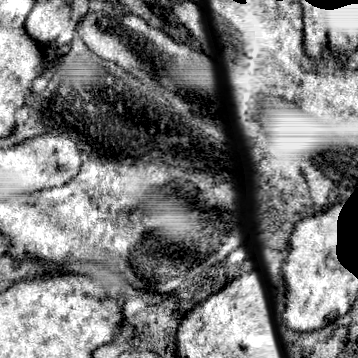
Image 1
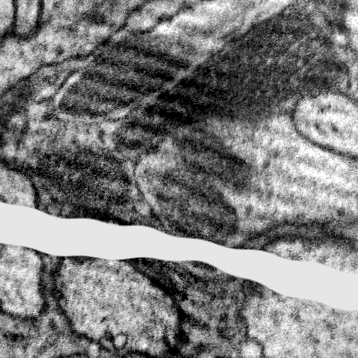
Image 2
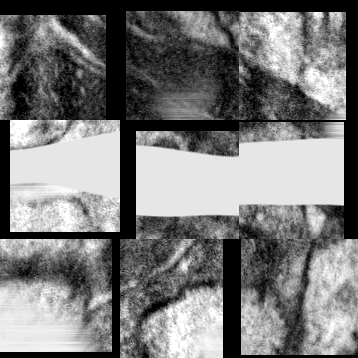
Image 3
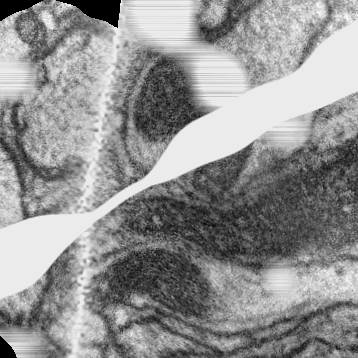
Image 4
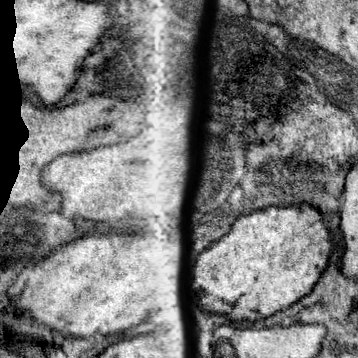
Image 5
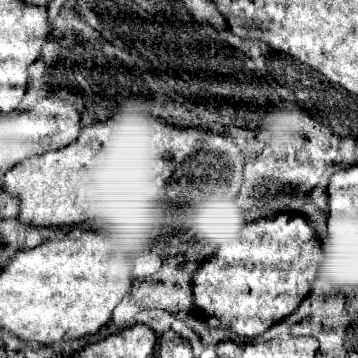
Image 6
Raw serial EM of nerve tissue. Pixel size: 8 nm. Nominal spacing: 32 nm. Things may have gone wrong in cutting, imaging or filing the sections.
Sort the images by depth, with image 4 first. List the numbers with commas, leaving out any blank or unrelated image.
4, 2, 1, 3, 5, 6

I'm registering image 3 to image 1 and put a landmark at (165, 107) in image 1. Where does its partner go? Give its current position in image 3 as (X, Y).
(144, 83)

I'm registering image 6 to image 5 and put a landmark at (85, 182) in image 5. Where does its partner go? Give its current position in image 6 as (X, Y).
(36, 192)

